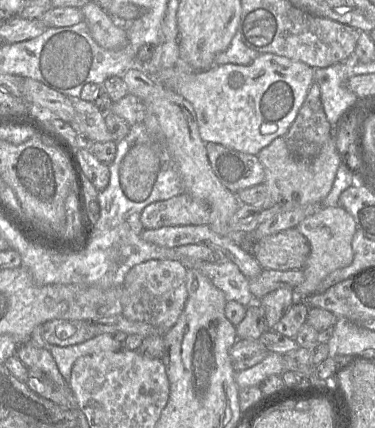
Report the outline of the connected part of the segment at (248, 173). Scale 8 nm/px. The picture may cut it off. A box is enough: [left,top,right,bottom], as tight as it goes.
[205,142,264,192]

